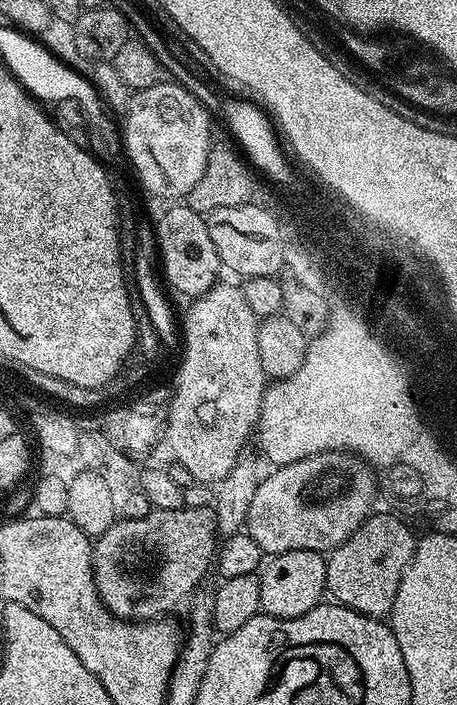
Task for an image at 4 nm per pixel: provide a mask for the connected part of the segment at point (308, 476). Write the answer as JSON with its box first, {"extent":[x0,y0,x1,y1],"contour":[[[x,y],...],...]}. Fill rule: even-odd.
{"extent":[246,455,372,556],"contour":[[[312,455],[303,459],[303,464],[273,467],[258,486],[258,494],[250,502],[246,530],[254,542],[258,542],[261,553],[277,556],[290,550],[314,550],[327,554],[339,547],[337,540],[344,543],[359,528],[360,517],[367,512],[371,499],[372,481],[367,469],[344,456]]]}

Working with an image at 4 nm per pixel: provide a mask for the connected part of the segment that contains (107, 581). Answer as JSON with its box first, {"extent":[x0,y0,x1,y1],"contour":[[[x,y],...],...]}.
{"extent":[92,508,217,622],"contour":[[[158,508],[144,518],[117,519],[106,534],[95,537],[92,549],[92,573],[100,601],[119,620],[155,622],[167,617],[203,585],[217,551],[212,508]]]}

